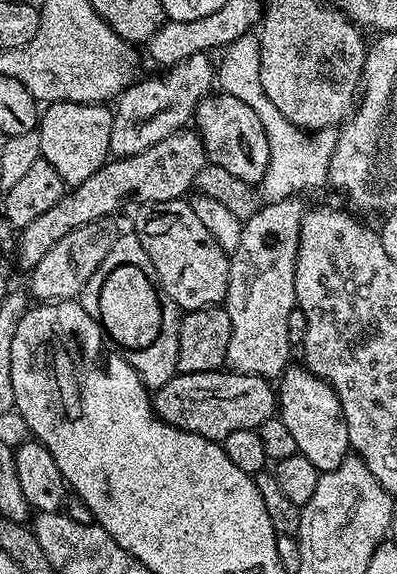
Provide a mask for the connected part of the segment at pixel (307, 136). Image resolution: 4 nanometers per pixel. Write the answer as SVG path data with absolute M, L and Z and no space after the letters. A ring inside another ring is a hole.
M250 31L223 49L224 62L219 65L217 81L219 89L246 103L261 119L266 140L270 147L270 163L260 185L265 201L272 203L301 195L302 190L318 188L329 181L329 170L334 150L337 148L337 127L324 127L313 133L296 127L266 96L261 80L260 37Z

